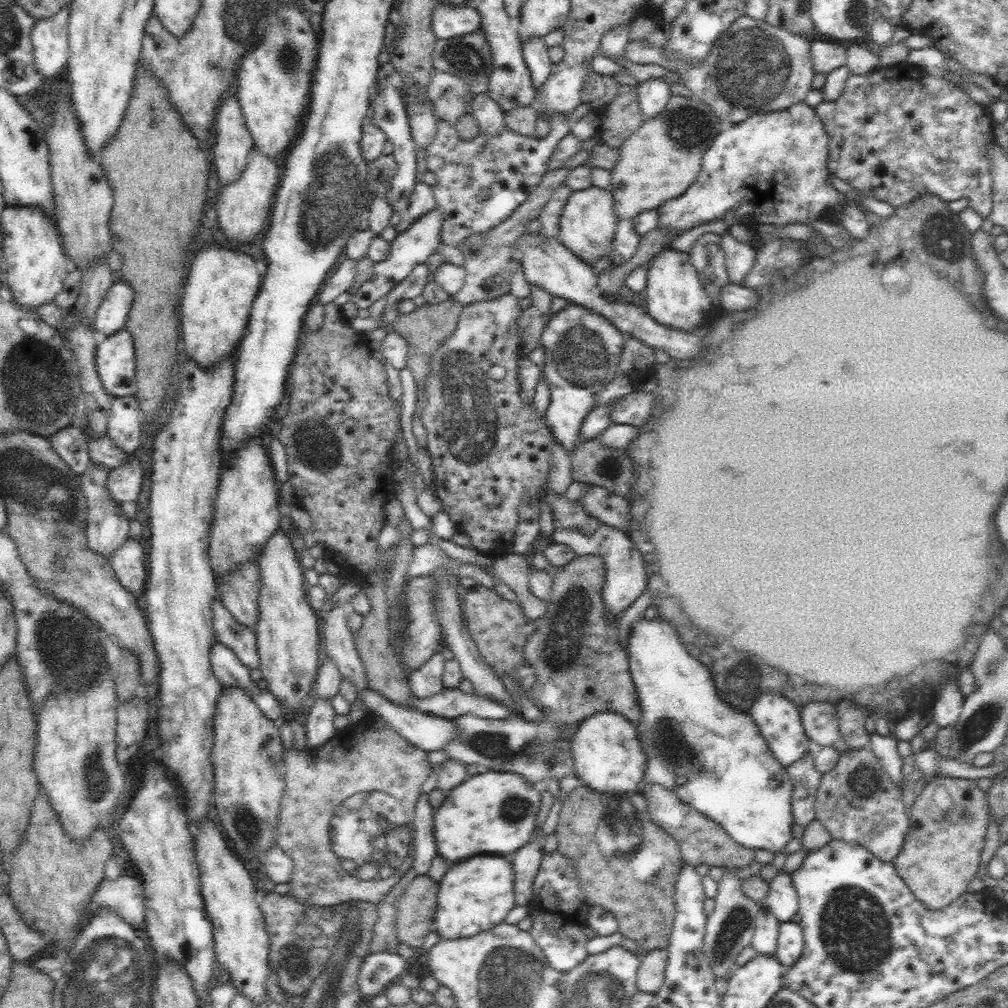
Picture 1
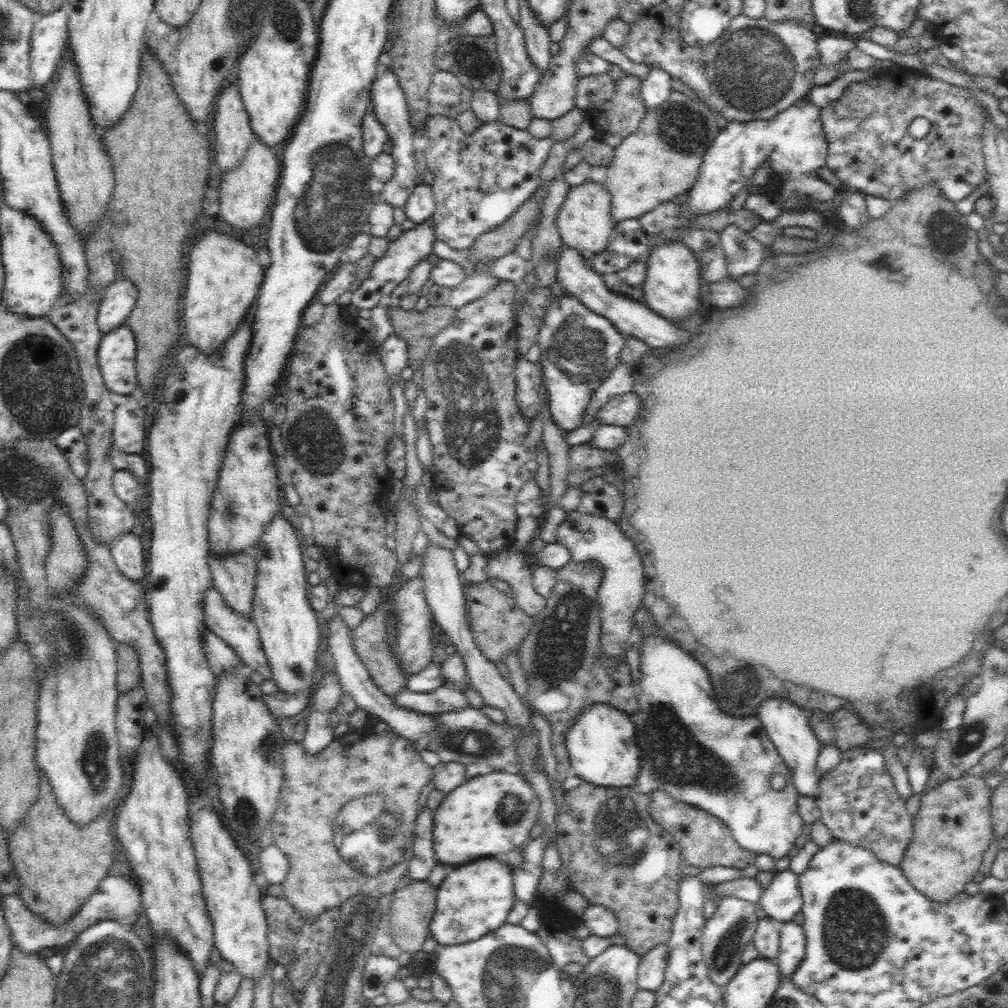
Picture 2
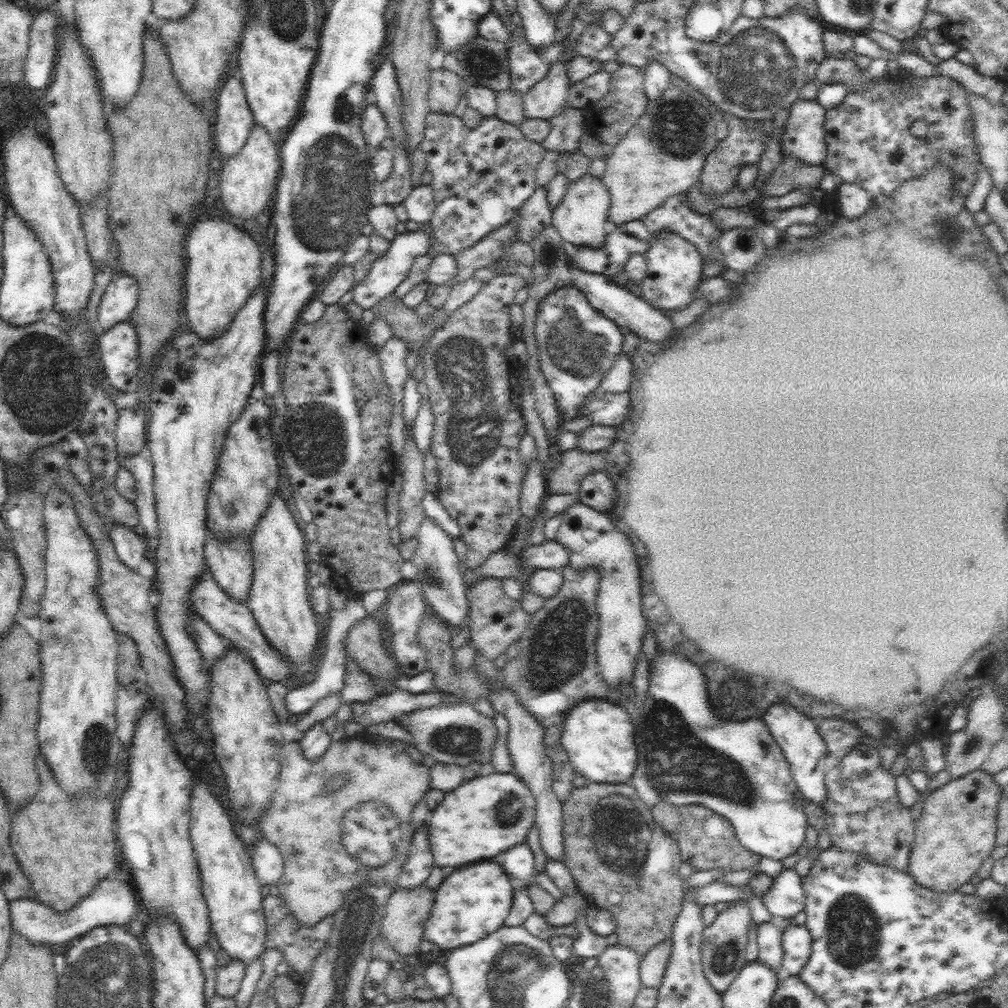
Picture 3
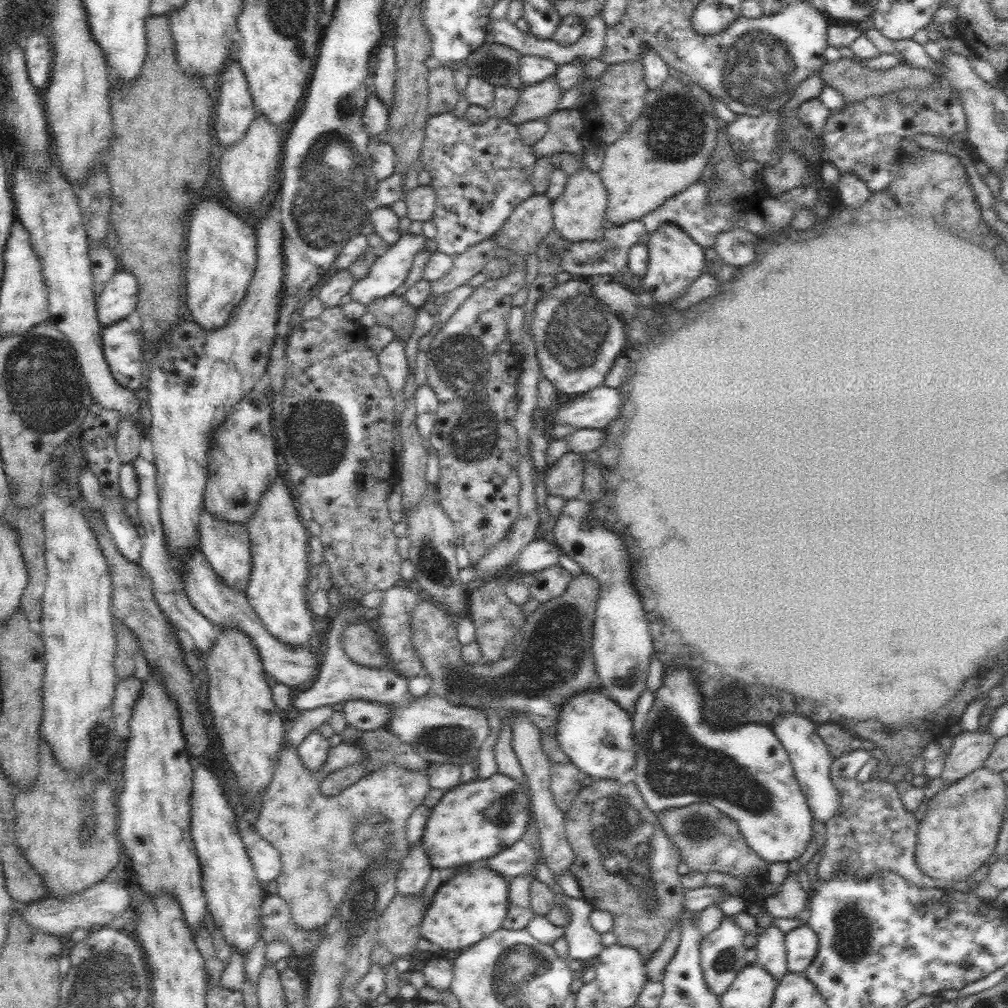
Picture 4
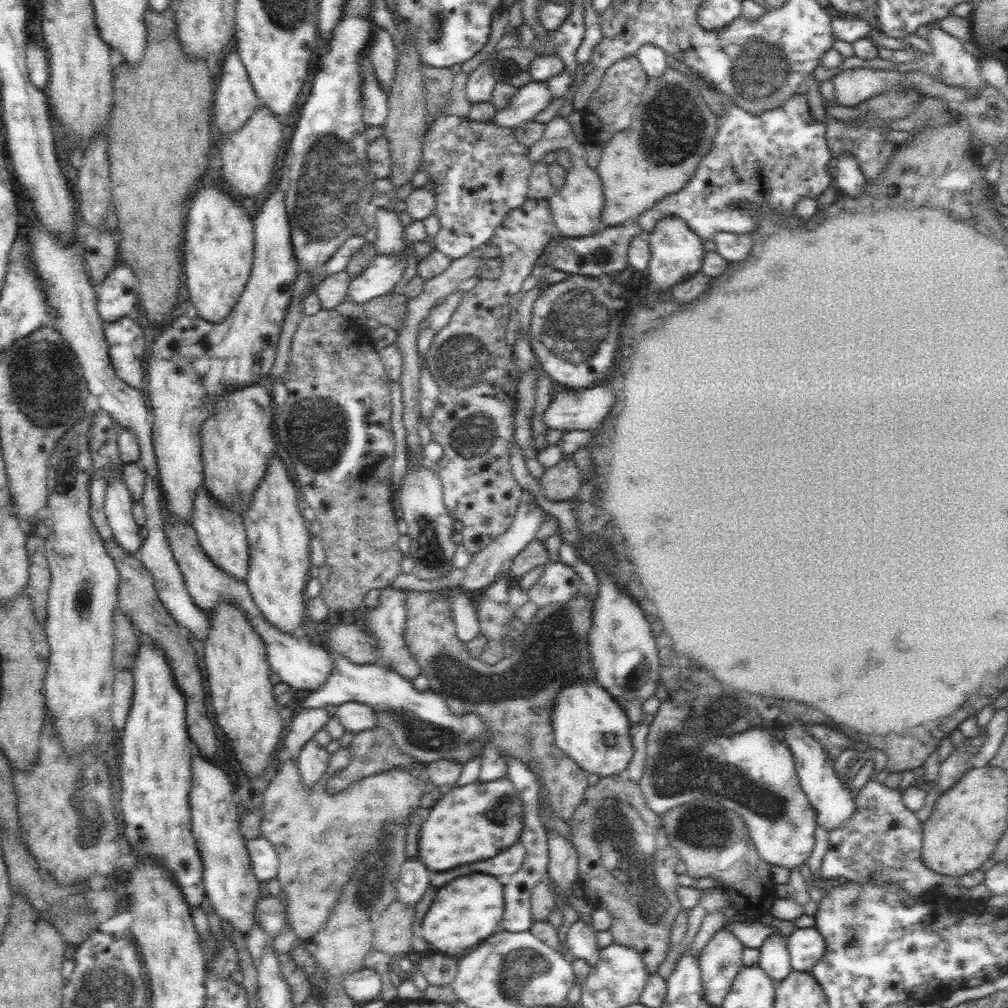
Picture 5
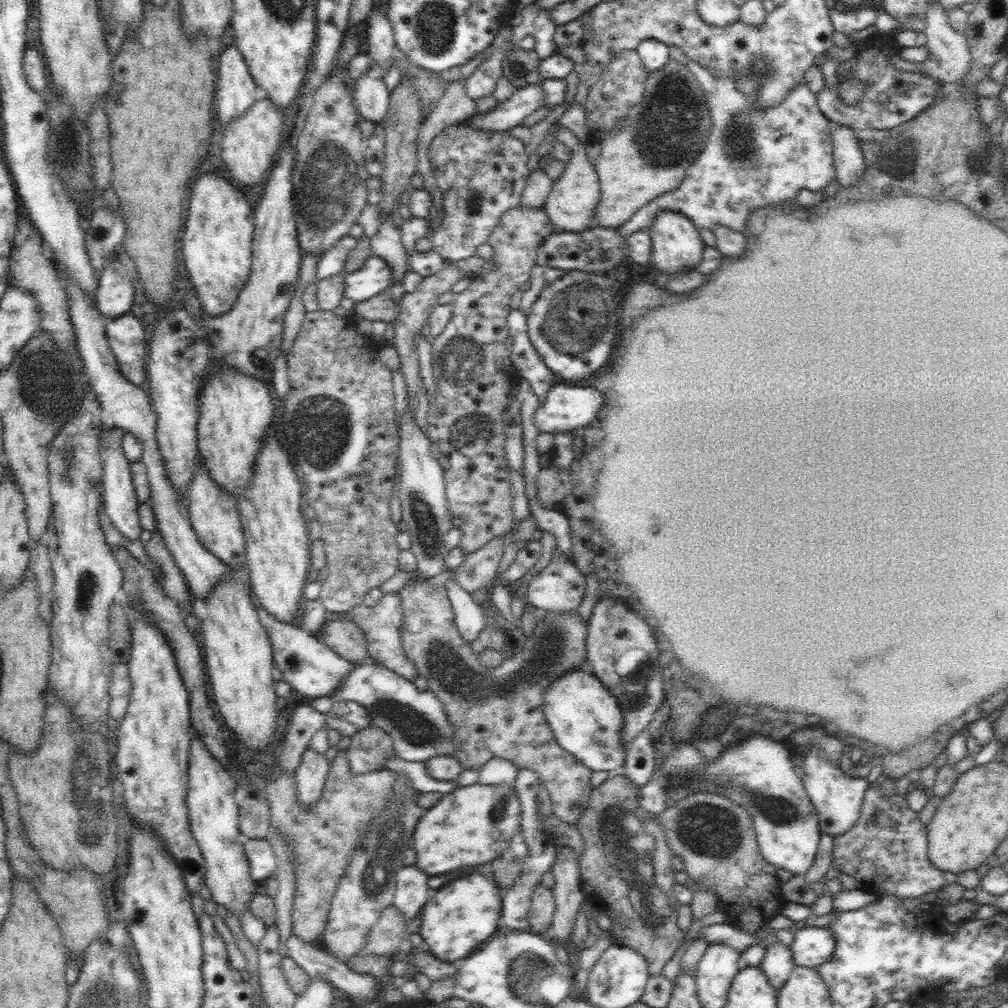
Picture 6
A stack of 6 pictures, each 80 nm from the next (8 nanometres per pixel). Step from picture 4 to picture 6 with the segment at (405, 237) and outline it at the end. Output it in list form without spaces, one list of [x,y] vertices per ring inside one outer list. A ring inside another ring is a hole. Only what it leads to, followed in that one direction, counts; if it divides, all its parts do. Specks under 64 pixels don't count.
[[[373,253],[366,254],[364,265],[353,273],[344,272],[345,296],[355,303],[364,302],[388,291],[393,284],[393,270],[387,262]]]

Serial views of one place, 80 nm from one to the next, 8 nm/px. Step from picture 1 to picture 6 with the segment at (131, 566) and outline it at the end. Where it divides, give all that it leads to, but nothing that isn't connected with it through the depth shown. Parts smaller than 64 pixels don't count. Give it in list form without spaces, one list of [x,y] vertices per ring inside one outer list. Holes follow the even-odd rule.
[[[115,425],[109,428],[111,437],[109,444],[104,448],[101,453],[101,461],[103,462],[103,505],[105,513],[110,518],[114,527],[126,537],[126,541],[138,541],[142,533],[140,518],[138,511],[141,510],[142,505],[137,501],[136,491],[131,479],[130,462],[125,457],[122,450],[122,435],[123,432]]]

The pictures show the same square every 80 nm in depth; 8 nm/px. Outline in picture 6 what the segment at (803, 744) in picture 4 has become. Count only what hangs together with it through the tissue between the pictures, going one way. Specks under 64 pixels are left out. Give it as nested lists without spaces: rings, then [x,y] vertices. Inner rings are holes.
[[[809,746],[803,758],[801,775],[806,792],[818,813],[821,834],[837,837],[847,833],[857,822],[862,810],[862,802],[870,783],[857,776],[844,776],[844,771],[834,766],[832,761],[820,750],[820,746]]]

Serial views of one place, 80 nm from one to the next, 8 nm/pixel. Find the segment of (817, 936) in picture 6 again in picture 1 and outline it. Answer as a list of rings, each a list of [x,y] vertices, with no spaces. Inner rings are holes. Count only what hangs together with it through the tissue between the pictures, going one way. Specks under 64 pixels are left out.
[[[793,921],[781,923],[774,955],[786,967],[786,970],[798,960],[803,948],[803,930],[799,923]]]

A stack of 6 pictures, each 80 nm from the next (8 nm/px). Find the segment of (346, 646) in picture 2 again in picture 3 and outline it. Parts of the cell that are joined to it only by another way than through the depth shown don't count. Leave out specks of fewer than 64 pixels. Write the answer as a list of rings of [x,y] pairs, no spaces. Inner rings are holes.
[[[346,655],[346,669],[348,669],[348,672],[345,674],[343,689],[339,694],[341,704],[368,702],[378,697],[371,675],[362,670],[358,662],[352,660],[348,655]]]

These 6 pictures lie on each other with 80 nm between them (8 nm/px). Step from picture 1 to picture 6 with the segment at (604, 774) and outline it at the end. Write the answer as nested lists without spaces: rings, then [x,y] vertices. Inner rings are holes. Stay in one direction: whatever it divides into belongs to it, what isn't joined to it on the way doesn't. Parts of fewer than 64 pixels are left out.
[[[579,666],[574,671],[560,676],[547,689],[544,700],[543,713],[553,730],[554,738],[564,750],[570,751],[570,754],[592,771],[608,770],[611,773],[619,773],[623,769],[627,755],[627,745],[622,740],[625,725],[623,712],[617,698],[590,672],[589,667]]]

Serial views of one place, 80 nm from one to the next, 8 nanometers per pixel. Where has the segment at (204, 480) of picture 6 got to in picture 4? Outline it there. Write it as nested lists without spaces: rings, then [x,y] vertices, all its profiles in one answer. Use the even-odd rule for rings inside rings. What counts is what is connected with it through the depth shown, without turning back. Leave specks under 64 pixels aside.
[[[205,508],[201,510],[198,521],[198,547],[212,569],[222,579],[222,583],[238,591],[245,592],[250,581],[252,571],[250,544],[247,528],[244,525],[216,519]]]

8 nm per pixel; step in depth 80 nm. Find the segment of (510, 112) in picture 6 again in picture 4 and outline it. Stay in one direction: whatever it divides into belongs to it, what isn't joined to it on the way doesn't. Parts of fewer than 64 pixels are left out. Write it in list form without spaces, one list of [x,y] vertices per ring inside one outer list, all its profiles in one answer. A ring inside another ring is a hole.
[[[554,75],[538,84],[522,87],[522,90],[518,105],[514,107],[510,117],[506,117],[513,125],[547,119],[557,111],[563,95],[563,90],[558,86]]]

